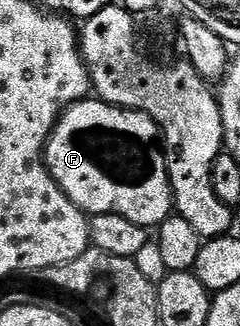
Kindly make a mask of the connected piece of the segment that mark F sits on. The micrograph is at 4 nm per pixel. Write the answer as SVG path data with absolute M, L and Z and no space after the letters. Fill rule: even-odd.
M93 97L76 104L72 110L61 116L56 129L53 130L53 138L50 139L48 147L45 148L45 164L49 166L49 172L59 185L59 189L63 189L63 193L67 193L70 201L90 217L118 215L119 217L127 217L127 221L135 221L135 225L140 227L157 229L174 214L173 185L169 180L169 165L166 152L163 150L162 140L159 138L159 128L154 119L150 115L144 115L142 111L126 111L123 107L113 107L110 103L102 103Z

